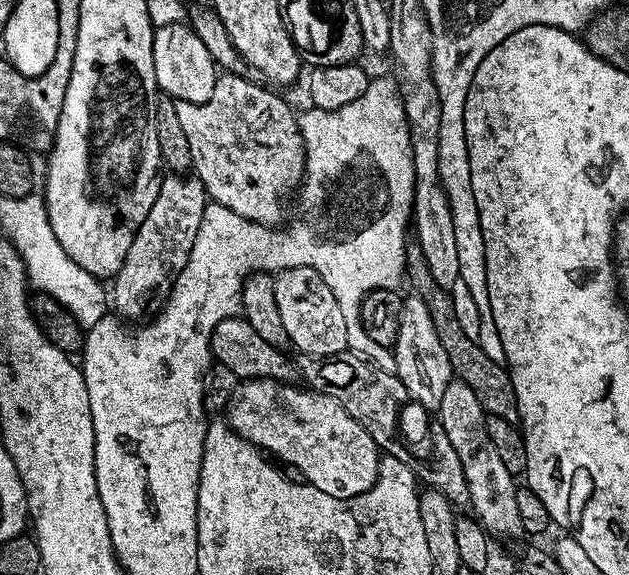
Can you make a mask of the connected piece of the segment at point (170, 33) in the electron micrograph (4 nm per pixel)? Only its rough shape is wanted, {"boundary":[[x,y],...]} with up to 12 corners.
{"boundary":[[192,26],[153,32],[158,92],[211,97],[219,68]]}

